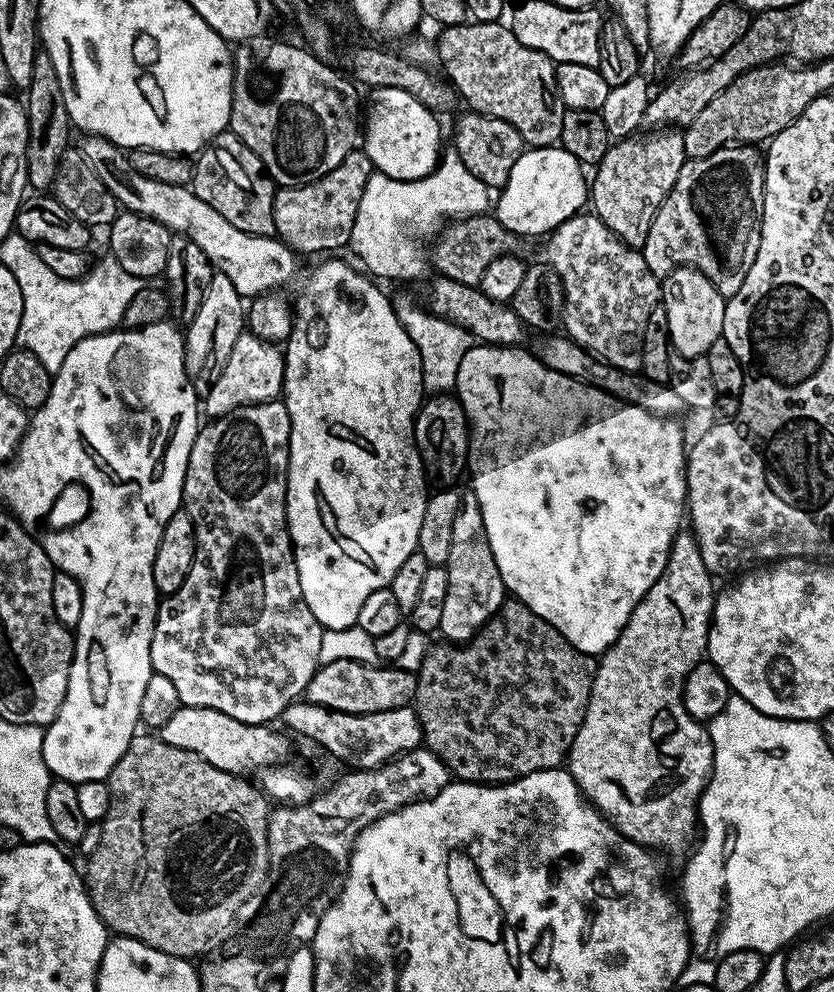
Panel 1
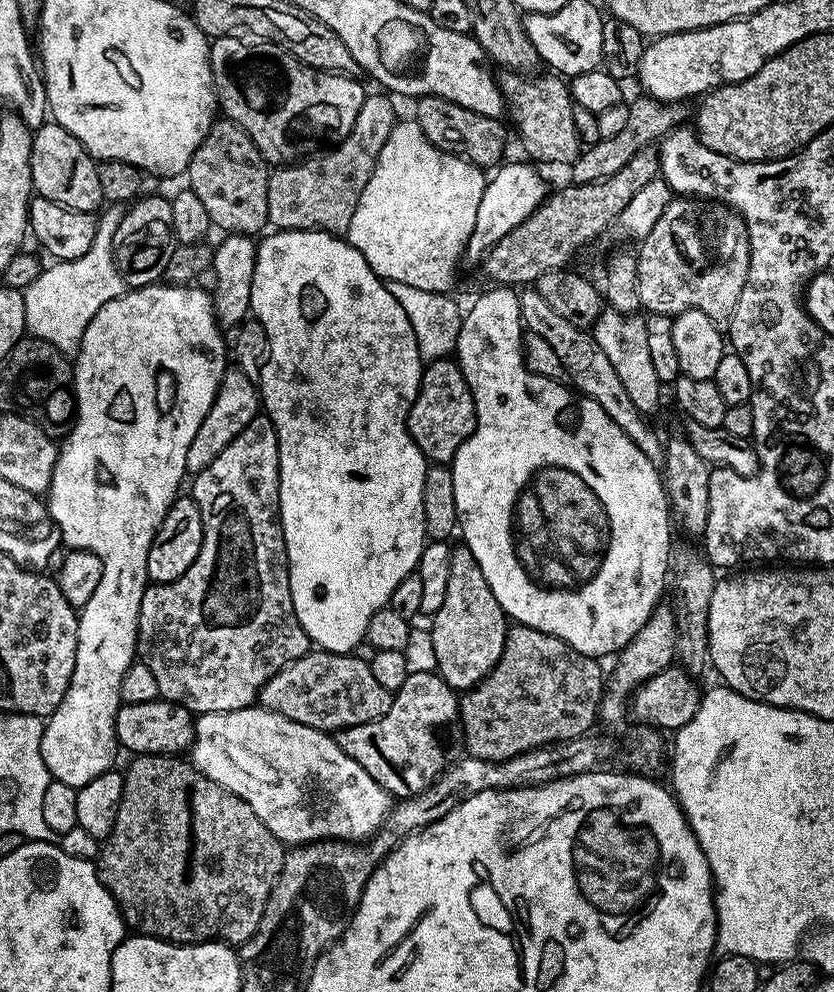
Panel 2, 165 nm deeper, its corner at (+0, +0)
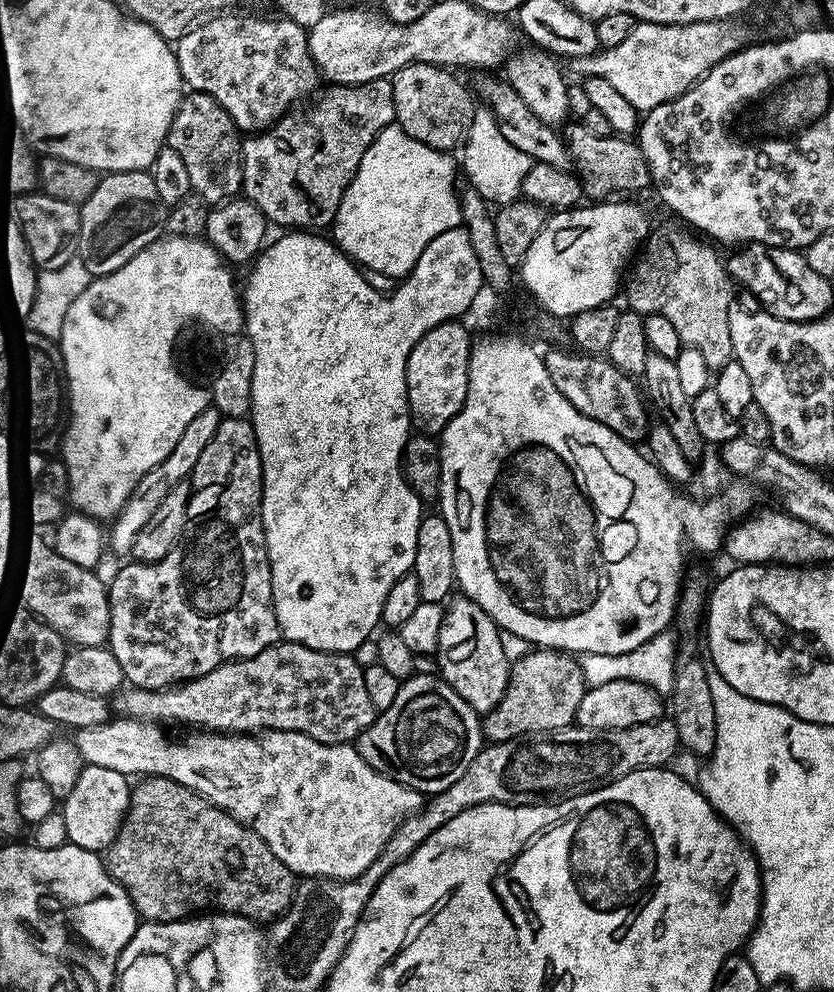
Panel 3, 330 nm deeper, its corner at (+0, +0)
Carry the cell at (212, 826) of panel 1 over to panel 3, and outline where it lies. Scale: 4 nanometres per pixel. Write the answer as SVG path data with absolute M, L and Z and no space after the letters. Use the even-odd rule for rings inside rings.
M161 776L141 779L135 785L133 811L129 815L126 831L110 850L111 856L110 871L112 875L128 891L128 897L136 905L139 915L145 921L154 924L169 924L175 920L187 920L201 914L227 914L229 916L241 916L257 922L271 922L283 916L291 908L298 887L296 873L291 872L284 865L282 858L278 858L278 854L274 854L274 850L270 850L270 846L266 846L266 842L262 842L262 838L258 838L258 834L251 826L238 823L230 813L223 812L221 808L214 806L206 797L199 796L194 790Z

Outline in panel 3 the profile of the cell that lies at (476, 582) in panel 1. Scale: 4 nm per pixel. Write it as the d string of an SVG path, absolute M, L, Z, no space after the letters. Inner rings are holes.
M460 594L447 605L436 639L434 659L440 663L439 675L482 716L498 706L508 685L510 661L502 650L501 635L501 629L497 628L490 616L473 600Z

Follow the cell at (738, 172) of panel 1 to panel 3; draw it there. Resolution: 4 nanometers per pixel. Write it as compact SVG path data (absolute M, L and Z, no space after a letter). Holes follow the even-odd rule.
M676 232L655 233L644 241L631 272L632 277L626 280L631 311L644 316L662 314L678 330L681 345L698 350L706 358L709 370L719 370L733 359L728 307L734 302L734 284L725 263L714 253Z

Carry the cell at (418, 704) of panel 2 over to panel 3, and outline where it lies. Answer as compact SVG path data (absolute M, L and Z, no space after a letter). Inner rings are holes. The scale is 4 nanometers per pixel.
M413 674L403 681L398 690L398 698L386 711L377 715L361 736L354 741L356 753L367 764L374 766L386 778L405 784L407 788L418 790L421 794L435 794L454 786L462 774L466 774L470 762L480 753L482 747L482 720L478 713L459 696L439 675L420 676Z

